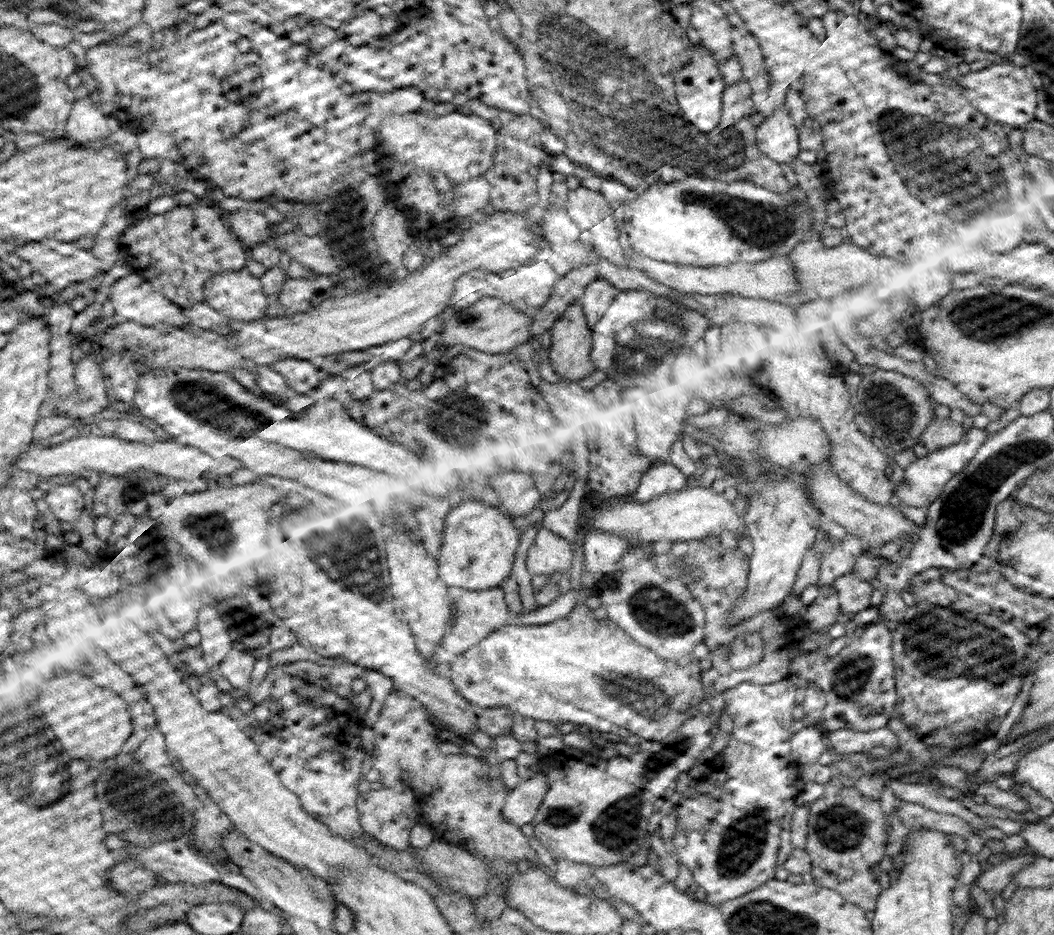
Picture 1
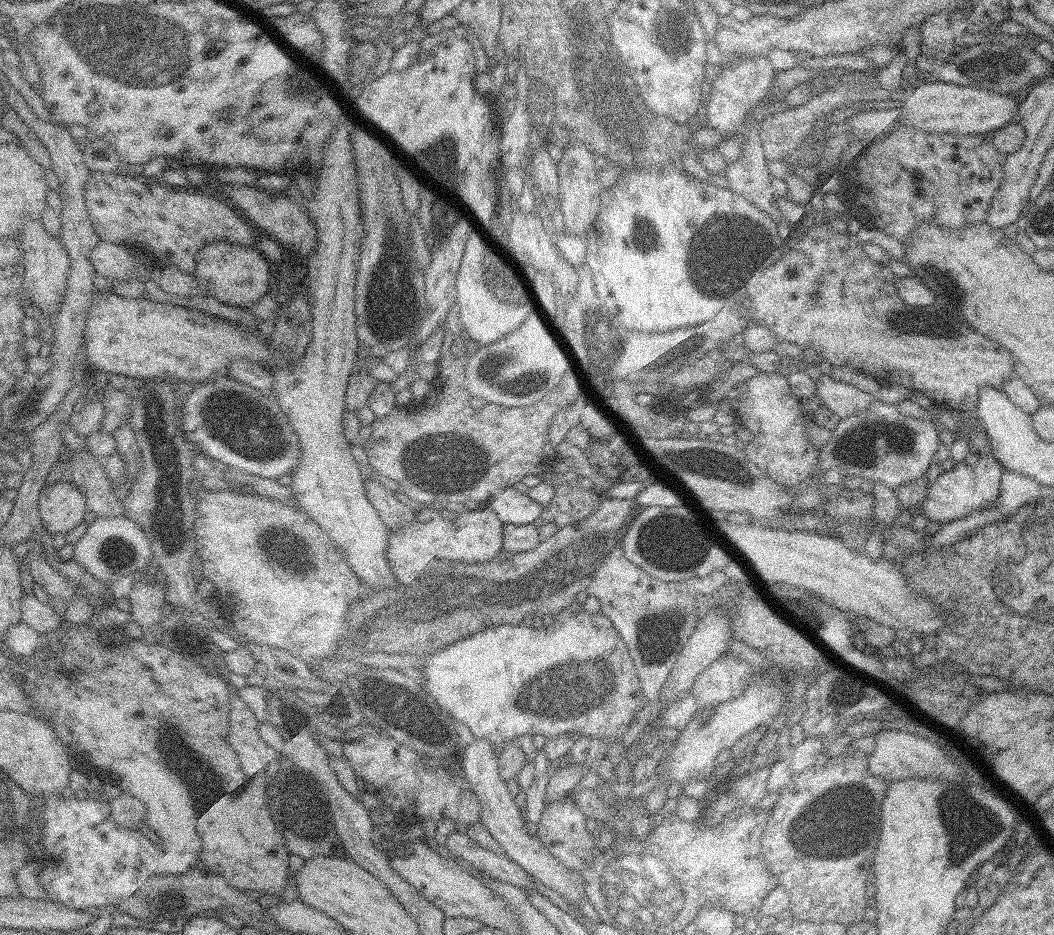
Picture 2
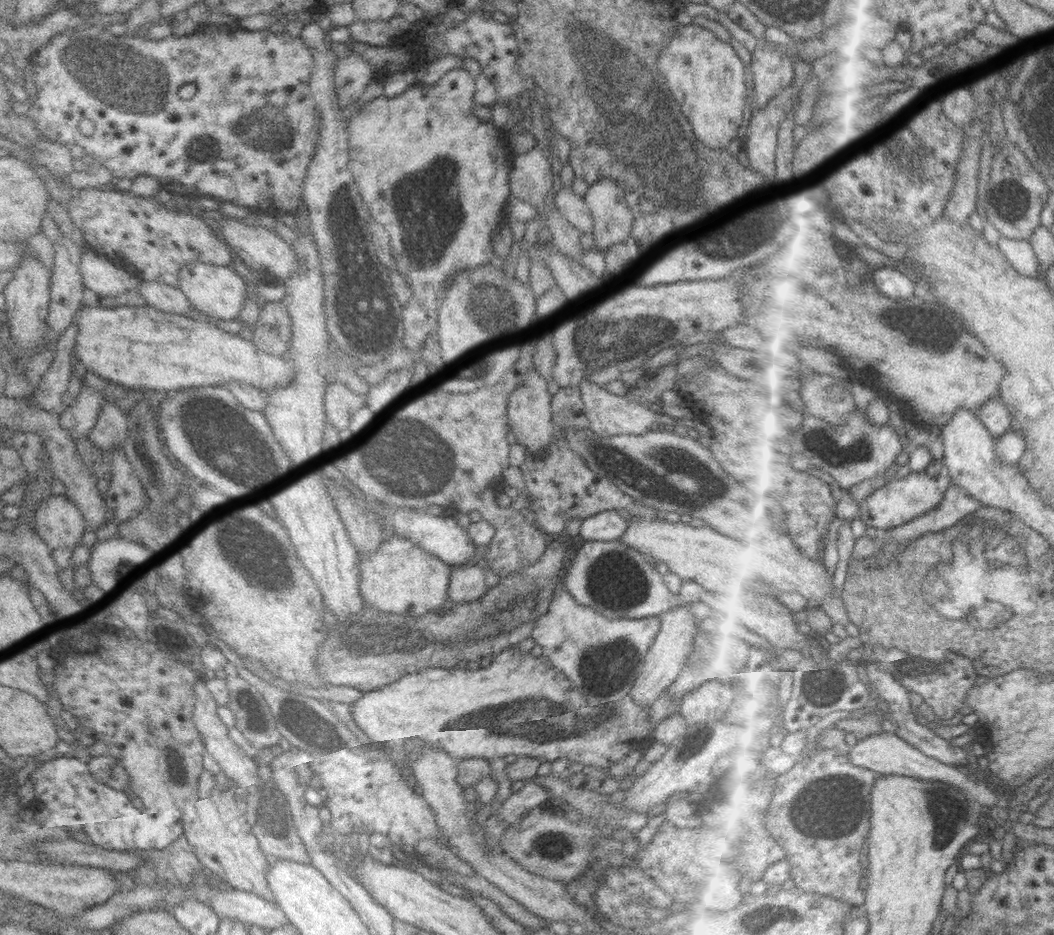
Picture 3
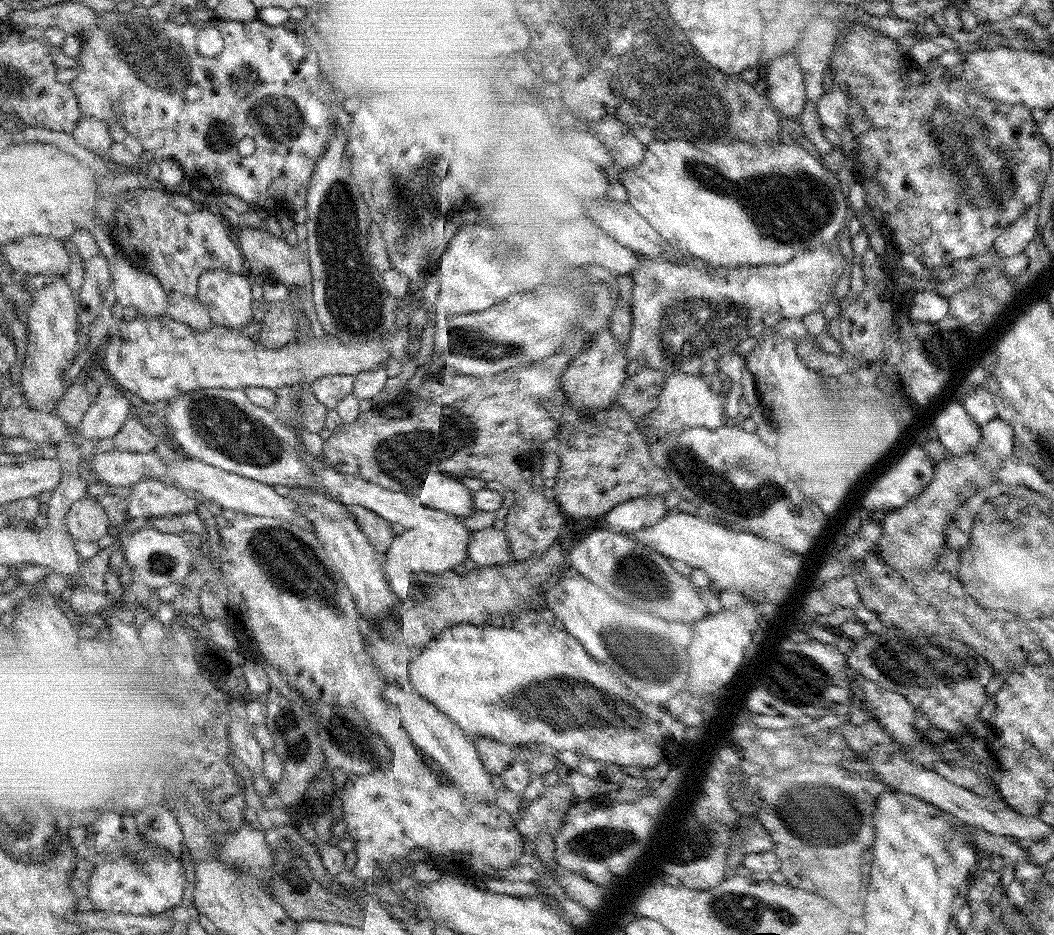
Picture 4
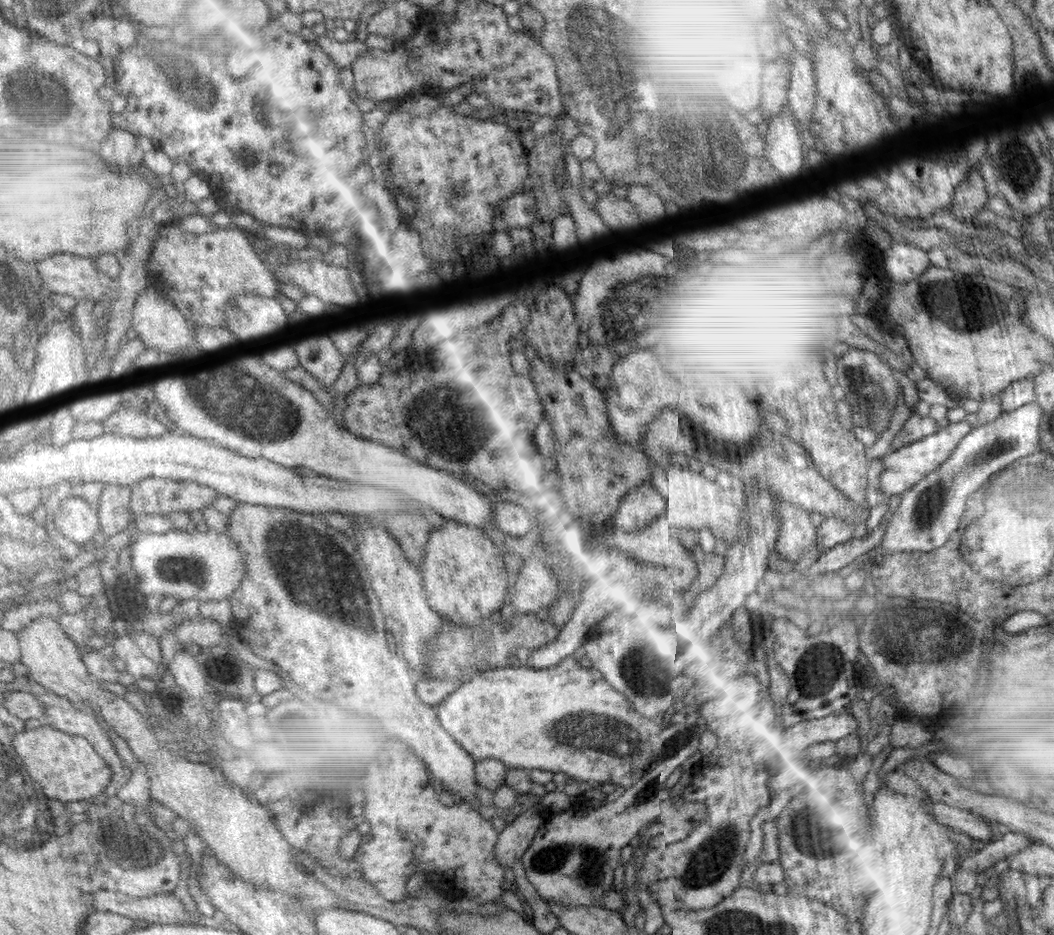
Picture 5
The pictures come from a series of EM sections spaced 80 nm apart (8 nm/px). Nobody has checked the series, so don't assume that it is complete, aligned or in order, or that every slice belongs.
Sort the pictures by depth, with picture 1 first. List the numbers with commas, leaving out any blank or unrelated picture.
1, 5, 4, 3, 2

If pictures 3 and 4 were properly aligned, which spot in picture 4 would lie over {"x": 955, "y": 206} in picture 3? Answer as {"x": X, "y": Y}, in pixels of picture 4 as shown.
{"x": 1014, "y": 228}

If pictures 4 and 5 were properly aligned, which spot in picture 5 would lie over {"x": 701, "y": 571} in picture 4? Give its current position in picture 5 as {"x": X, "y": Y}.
{"x": 705, "y": 536}

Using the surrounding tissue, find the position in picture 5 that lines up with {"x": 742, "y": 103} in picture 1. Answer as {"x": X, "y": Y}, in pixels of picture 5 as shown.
{"x": 777, "y": 87}

